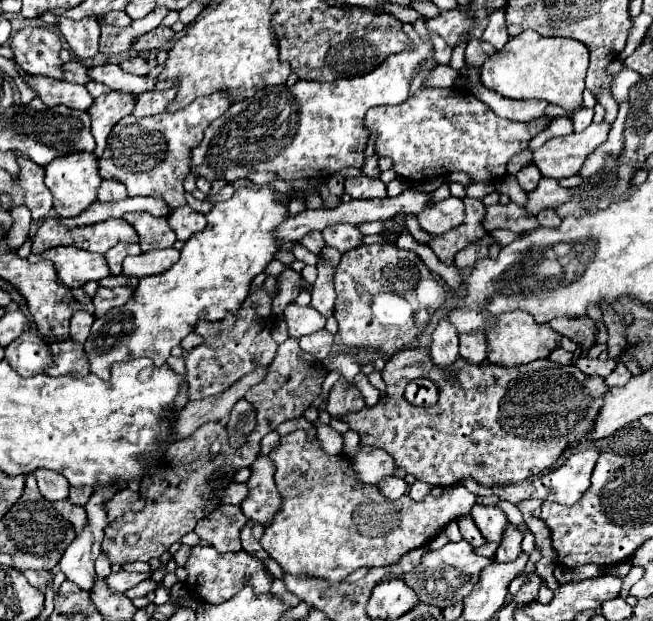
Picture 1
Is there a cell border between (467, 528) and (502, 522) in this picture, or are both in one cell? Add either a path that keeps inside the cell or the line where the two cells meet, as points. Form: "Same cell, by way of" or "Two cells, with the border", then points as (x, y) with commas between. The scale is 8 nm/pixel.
Two cells, with the border (470, 514), (476, 527), (482, 533), (482, 537), (487, 542)

